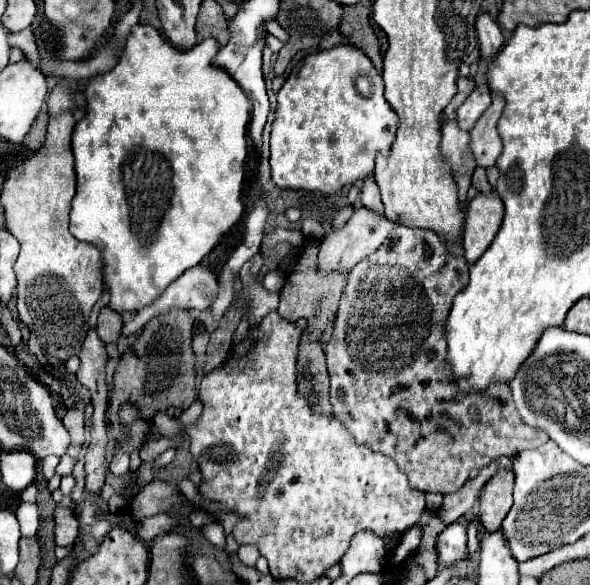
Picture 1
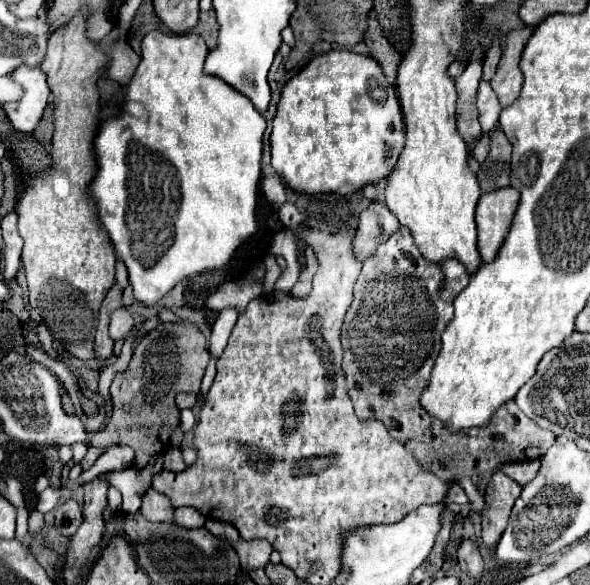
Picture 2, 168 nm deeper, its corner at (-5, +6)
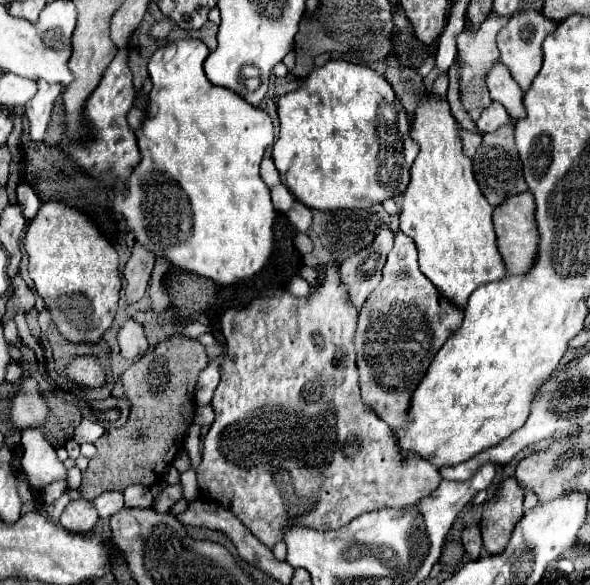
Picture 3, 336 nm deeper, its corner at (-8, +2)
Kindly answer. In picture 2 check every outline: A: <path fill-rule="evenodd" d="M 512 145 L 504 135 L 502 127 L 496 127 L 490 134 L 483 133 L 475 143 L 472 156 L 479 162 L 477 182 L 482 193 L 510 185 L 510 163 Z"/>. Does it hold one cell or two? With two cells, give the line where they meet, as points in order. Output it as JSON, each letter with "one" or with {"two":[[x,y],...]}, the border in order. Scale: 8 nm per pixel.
{"A":{"two":[[490,134],[489,150],[486,159],[481,164]]}}

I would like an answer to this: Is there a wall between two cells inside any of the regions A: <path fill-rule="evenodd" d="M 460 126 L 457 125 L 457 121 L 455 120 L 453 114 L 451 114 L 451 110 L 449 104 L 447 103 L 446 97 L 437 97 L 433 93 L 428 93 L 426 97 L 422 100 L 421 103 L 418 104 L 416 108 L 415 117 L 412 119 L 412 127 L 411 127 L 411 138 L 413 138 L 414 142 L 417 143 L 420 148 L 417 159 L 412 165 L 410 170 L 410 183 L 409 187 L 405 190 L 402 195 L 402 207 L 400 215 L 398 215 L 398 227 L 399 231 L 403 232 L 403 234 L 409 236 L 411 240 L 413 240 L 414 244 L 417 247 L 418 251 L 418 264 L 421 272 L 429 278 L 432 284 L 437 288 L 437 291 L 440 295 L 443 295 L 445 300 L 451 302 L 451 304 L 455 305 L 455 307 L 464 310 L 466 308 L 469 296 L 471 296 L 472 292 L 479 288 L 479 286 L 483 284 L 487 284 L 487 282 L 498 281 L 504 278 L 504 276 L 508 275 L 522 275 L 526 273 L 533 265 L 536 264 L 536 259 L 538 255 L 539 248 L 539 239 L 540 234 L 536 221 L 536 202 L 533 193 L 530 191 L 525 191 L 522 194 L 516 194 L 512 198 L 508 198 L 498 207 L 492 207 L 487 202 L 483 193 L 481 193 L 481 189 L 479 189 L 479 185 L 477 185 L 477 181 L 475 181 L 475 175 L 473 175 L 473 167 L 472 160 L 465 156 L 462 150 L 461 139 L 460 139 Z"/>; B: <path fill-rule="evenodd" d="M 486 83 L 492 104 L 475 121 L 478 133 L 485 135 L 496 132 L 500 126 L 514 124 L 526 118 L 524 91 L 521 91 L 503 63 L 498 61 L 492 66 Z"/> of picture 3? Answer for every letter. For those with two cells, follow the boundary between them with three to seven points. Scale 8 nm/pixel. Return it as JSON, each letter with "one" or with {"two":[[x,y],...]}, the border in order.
{"A":{"two":[[494,207],[492,223],[496,244],[508,274]]},"B":{"two":[[492,102],[497,101],[504,108],[510,123]]}}

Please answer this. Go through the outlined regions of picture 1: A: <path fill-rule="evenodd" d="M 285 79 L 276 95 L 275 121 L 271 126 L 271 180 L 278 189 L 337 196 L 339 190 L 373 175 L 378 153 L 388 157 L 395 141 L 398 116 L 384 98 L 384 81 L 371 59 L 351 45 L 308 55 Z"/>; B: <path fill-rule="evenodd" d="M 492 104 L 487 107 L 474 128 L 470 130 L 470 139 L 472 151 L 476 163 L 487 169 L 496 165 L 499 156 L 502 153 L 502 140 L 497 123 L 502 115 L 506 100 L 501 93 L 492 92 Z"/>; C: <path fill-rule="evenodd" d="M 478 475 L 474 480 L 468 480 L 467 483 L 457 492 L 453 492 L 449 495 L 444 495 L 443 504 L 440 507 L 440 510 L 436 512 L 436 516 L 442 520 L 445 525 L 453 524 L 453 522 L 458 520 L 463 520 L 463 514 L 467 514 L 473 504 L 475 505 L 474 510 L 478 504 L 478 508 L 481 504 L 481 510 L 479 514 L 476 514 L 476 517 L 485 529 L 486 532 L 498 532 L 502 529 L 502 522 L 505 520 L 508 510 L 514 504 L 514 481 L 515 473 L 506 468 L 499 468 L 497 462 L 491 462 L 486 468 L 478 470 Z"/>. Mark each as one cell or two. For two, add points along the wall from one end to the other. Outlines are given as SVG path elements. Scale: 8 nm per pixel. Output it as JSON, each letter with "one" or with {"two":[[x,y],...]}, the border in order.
{"A":"one","B":"one","C":{"two":[[499,468],[480,489],[476,496],[477,503]]}}

